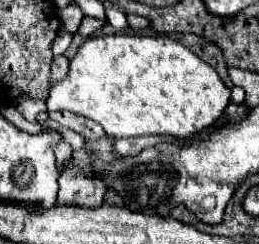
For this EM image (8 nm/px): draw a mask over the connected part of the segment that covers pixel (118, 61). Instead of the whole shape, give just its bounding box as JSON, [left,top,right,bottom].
[47,35,231,139]

